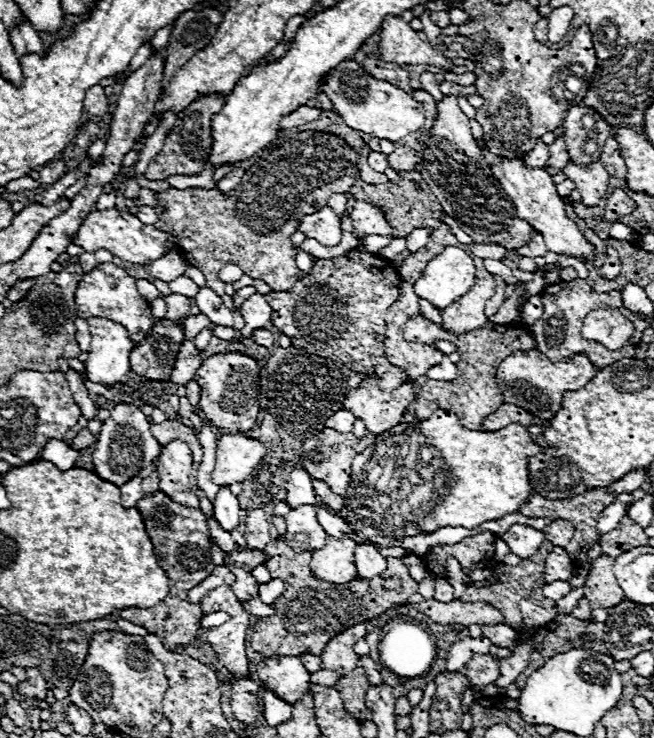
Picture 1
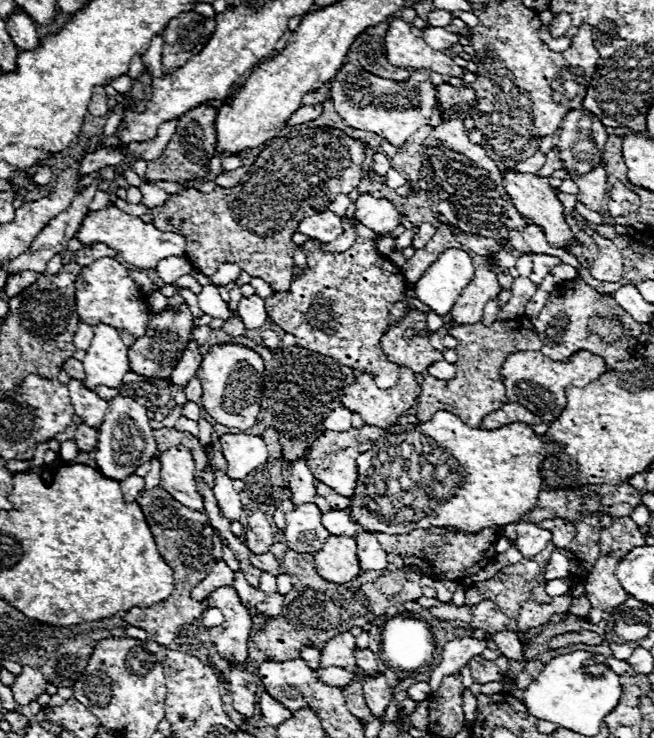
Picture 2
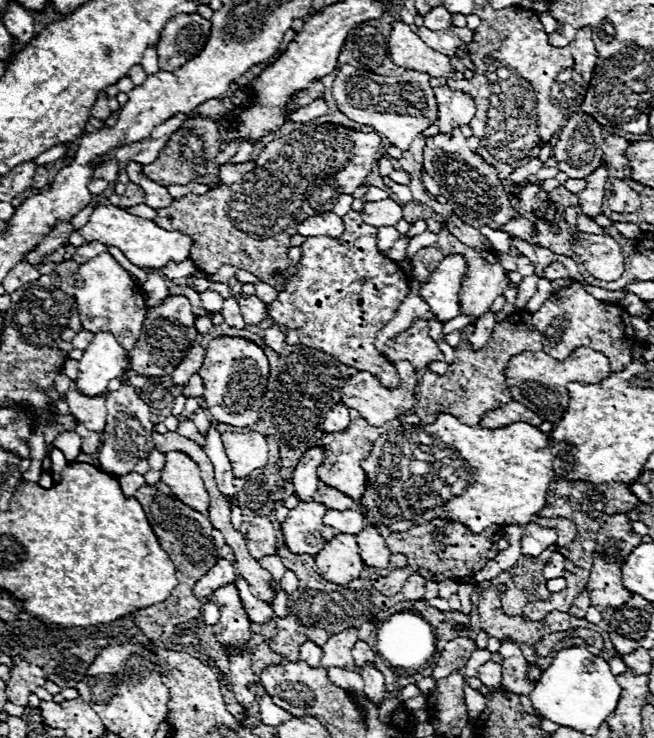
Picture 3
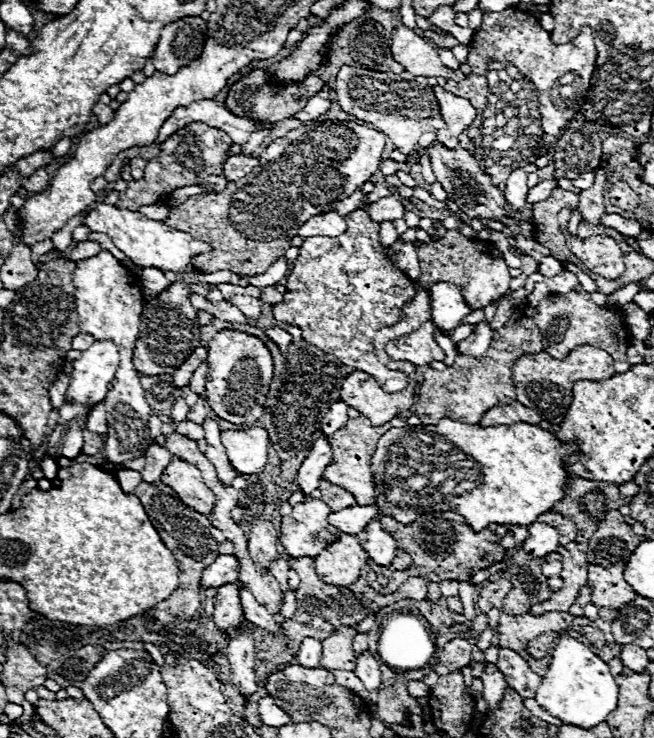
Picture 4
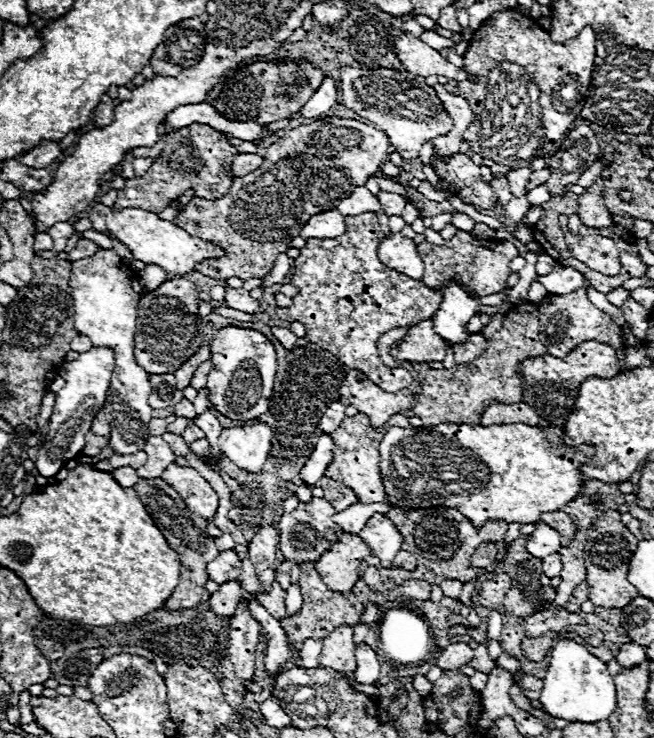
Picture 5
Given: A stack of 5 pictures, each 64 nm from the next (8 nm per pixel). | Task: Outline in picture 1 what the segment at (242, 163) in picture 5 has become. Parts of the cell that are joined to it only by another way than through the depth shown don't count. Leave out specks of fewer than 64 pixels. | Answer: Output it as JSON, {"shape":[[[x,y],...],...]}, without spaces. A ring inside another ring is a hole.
{"shape":[[[236,168],[234,172],[230,172],[230,174],[226,174],[222,180],[218,180],[218,182],[216,182],[216,188],[222,190],[222,192],[230,192],[230,190],[234,190],[234,188],[240,184],[242,176],[244,176],[244,170]]]}

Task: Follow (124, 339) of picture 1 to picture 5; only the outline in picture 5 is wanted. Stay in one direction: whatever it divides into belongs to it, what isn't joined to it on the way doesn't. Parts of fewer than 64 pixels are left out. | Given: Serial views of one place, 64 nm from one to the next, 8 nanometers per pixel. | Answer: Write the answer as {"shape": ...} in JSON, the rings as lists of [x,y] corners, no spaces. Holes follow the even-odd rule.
{"shape":[[[92,348],[84,354],[80,354],[74,362],[64,362],[60,374],[66,380],[66,386],[58,390],[56,402],[52,408],[48,432],[44,436],[44,444],[38,450],[36,456],[36,468],[44,478],[50,478],[58,474],[60,468],[64,468],[66,460],[76,458],[84,448],[84,436],[92,428],[92,420],[96,418],[98,410],[106,402],[106,394],[110,388],[110,376],[114,372],[114,354],[108,348]]]}

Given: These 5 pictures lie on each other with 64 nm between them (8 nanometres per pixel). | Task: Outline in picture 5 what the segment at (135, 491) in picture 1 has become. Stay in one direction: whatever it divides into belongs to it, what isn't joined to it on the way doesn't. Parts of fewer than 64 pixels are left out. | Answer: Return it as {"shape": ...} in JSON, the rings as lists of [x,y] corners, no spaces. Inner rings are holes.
{"shape":[[[130,466],[116,468],[116,470],[112,470],[110,474],[112,474],[114,480],[116,480],[120,486],[124,486],[124,488],[132,488],[132,486],[138,482],[138,474],[136,474],[136,470],[130,468]]]}

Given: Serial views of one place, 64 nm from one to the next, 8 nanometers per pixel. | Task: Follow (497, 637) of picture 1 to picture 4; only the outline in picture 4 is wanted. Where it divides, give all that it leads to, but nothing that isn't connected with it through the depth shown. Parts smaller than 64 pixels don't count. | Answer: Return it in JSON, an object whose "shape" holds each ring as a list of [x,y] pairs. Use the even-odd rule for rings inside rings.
{"shape":[[[500,648],[500,658],[496,666],[504,672],[510,688],[516,688],[518,694],[522,694],[524,698],[536,696],[542,678],[528,668],[526,660],[520,654],[514,654],[514,650],[510,648]]]}

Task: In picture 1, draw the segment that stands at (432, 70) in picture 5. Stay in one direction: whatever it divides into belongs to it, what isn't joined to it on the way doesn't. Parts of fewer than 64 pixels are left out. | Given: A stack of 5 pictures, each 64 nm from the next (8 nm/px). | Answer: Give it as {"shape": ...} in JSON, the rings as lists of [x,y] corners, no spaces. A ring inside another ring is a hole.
{"shape":[[[400,16],[384,18],[380,28],[380,54],[382,60],[398,66],[428,64],[438,66],[444,72],[454,66],[446,56],[442,56],[440,50],[434,50],[428,42],[420,40],[410,24],[404,22]]]}

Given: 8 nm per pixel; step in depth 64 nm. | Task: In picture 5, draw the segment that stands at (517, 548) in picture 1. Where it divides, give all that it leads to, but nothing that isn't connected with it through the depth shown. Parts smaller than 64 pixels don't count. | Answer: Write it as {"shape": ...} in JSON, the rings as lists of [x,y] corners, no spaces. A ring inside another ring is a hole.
{"shape":[[[536,522],[536,530],[528,536],[526,550],[534,554],[536,558],[546,558],[550,554],[556,554],[560,550],[560,534],[546,526],[544,522]]]}

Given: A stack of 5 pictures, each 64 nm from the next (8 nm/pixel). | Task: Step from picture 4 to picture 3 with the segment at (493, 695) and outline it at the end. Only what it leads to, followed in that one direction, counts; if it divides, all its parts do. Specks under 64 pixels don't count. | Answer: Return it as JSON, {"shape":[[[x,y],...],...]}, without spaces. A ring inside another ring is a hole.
{"shape":[[[486,662],[480,666],[478,670],[478,678],[484,686],[492,688],[492,690],[502,690],[502,672],[500,672],[500,664],[496,662]]]}

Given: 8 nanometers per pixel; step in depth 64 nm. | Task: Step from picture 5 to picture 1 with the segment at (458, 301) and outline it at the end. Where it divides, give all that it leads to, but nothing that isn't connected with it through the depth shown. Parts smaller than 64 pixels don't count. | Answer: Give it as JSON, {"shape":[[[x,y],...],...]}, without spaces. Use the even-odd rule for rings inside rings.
{"shape":[[[444,248],[434,260],[428,262],[422,276],[414,282],[414,292],[444,310],[462,296],[474,284],[474,262],[472,258],[456,248]]]}

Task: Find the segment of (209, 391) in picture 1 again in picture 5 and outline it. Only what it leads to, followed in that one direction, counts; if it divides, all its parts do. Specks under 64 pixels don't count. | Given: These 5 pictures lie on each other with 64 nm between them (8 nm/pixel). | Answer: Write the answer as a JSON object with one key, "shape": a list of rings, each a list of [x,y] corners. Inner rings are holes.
{"shape":[[[224,326],[212,340],[212,362],[214,368],[208,376],[206,388],[210,390],[208,400],[232,420],[260,420],[266,422],[266,408],[274,388],[276,374],[276,350],[274,344],[258,330]]]}

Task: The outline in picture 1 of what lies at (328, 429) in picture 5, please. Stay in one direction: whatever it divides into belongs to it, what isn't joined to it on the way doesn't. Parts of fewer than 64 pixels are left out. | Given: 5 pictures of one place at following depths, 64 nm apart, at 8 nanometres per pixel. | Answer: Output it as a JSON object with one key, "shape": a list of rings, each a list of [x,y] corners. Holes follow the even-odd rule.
{"shape":[[[336,410],[328,420],[326,420],[326,426],[330,426],[332,430],[338,430],[340,434],[344,432],[350,432],[352,430],[352,424],[354,424],[354,414],[350,414],[348,410]]]}

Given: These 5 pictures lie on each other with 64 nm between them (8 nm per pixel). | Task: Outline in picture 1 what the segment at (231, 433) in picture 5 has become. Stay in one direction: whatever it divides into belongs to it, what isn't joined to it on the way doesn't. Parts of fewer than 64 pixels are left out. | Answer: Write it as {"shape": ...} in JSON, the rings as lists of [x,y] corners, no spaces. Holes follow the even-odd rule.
{"shape":[[[224,434],[216,444],[214,482],[228,486],[244,482],[258,462],[266,456],[266,446],[244,434]]]}

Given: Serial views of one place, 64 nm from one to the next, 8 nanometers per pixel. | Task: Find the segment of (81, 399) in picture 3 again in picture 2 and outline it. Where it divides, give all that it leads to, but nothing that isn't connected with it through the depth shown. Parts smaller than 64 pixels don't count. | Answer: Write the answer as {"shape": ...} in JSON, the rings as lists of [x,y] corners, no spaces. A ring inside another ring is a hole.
{"shape":[[[70,378],[68,390],[70,390],[70,402],[74,406],[74,414],[80,416],[86,426],[100,430],[104,416],[108,412],[108,402],[100,398],[96,392],[84,388],[84,384],[74,378]]]}

